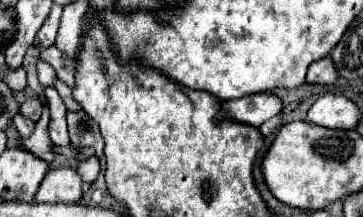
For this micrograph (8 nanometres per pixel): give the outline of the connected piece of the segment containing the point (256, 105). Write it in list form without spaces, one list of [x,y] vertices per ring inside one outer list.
[[[254,93],[250,97],[240,97],[240,99],[232,99],[232,101],[224,103],[224,109],[218,115],[218,119],[228,115],[234,121],[260,127],[264,121],[280,115],[282,107],[284,107],[284,103],[278,95],[274,95],[274,93]]]

